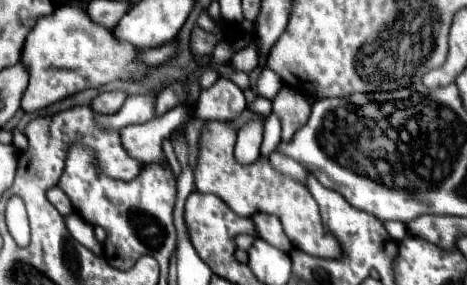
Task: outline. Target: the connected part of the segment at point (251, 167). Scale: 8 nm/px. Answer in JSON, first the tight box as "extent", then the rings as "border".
{"extent":[194,120,342,260],"border":[[[208,120],[200,134],[200,152],[198,152],[198,164],[194,168],[194,184],[200,192],[210,192],[222,198],[238,216],[254,216],[254,214],[272,214],[280,218],[286,236],[290,242],[318,258],[334,260],[342,256],[342,248],[334,234],[330,234],[320,218],[318,204],[308,192],[308,188],[284,174],[280,174],[268,158],[258,158],[254,164],[240,164],[234,158],[234,144],[236,144],[236,128],[232,122],[220,122],[220,120]]]}

